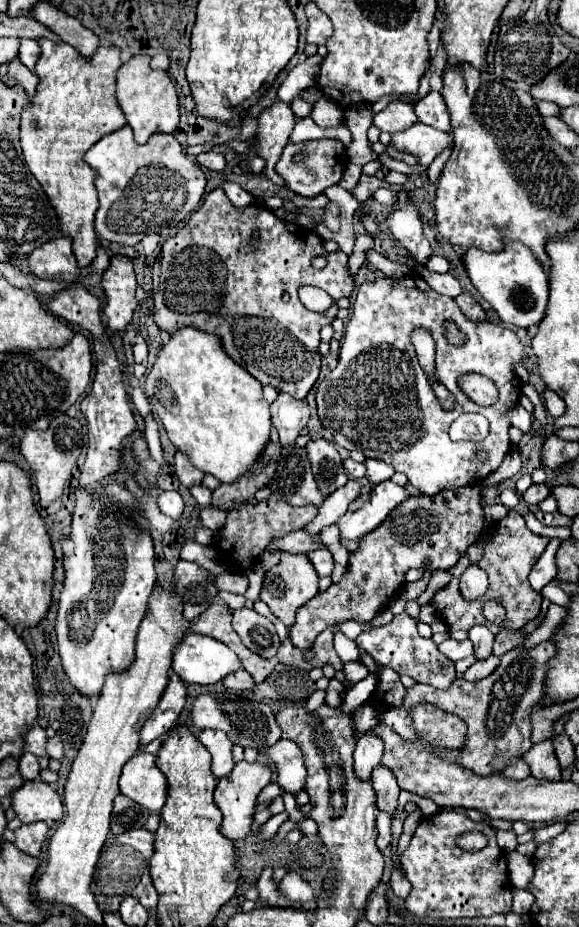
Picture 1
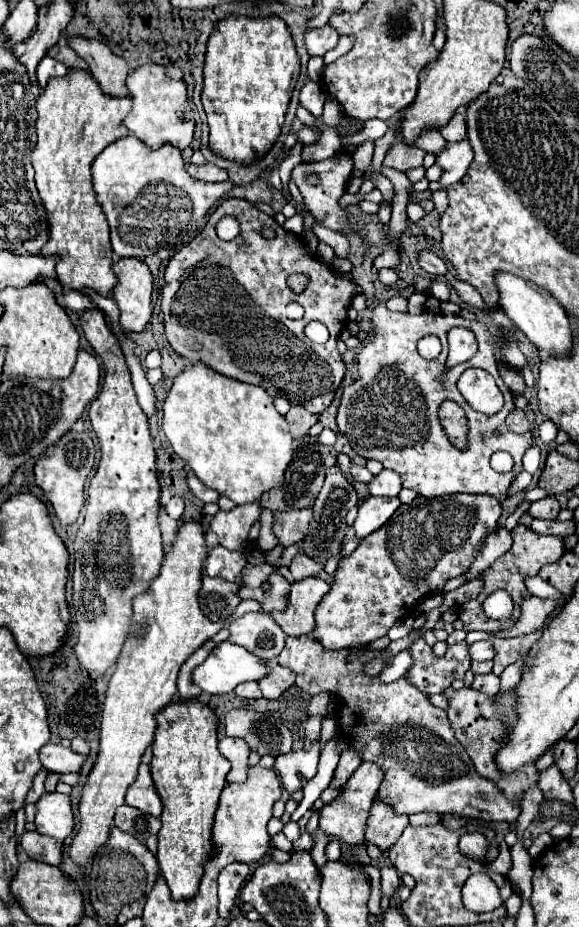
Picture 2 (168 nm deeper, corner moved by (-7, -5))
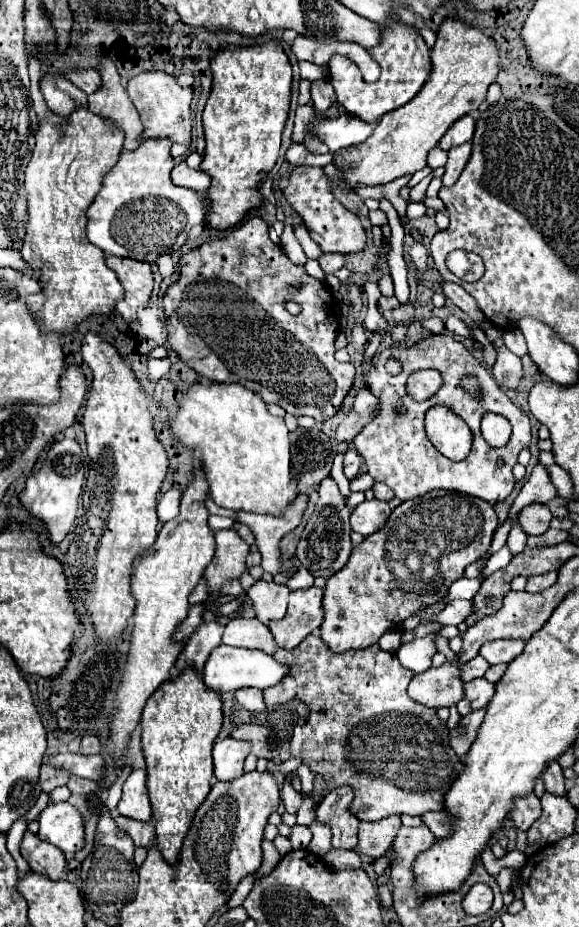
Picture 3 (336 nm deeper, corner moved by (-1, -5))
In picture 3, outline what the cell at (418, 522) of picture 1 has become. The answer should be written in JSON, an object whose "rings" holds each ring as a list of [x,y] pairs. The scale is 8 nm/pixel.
{"rings":[[[435,490],[397,506],[391,512],[387,524],[379,532],[367,536],[359,546],[355,546],[345,568],[327,580],[323,594],[325,616],[321,624],[323,642],[333,652],[347,652],[351,648],[359,650],[377,644],[377,640],[387,630],[399,628],[405,618],[437,602],[447,592],[447,588],[463,576],[463,570],[471,562],[479,560],[485,550],[489,550],[489,542],[497,524],[497,514],[489,502],[461,492]]]}

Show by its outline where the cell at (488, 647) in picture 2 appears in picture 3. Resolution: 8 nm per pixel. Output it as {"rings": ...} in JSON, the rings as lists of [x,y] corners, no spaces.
{"rings":[[[493,640],[493,642],[485,642],[479,654],[489,664],[509,664],[515,656],[523,652],[523,646],[525,646],[523,640]]]}

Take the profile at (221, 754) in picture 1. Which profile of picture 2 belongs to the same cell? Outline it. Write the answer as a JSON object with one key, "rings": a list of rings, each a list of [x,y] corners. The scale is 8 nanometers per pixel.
{"rings":[[[223,738],[219,740],[221,754],[231,762],[231,772],[227,774],[227,782],[245,782],[249,770],[249,746],[241,738]]]}

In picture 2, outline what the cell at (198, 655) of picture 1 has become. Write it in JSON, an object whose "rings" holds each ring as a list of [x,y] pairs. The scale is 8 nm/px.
{"rings":[[[223,642],[213,648],[207,660],[195,668],[193,682],[207,694],[227,694],[247,680],[259,682],[269,674],[265,662],[237,646]]]}

